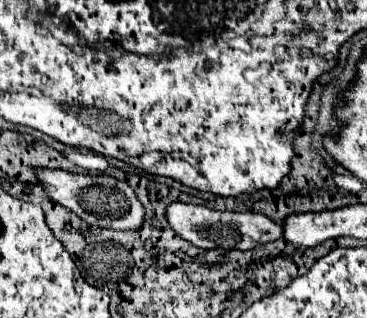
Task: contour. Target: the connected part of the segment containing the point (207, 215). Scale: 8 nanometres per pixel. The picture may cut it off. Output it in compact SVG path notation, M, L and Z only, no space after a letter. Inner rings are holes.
M174 202L166 210L168 222L174 228L178 236L192 242L200 248L226 248L226 250L250 250L258 244L266 244L272 240L282 238L282 222L274 222L272 218L260 214L260 212L216 212L206 206L194 206L194 204L182 204Z

